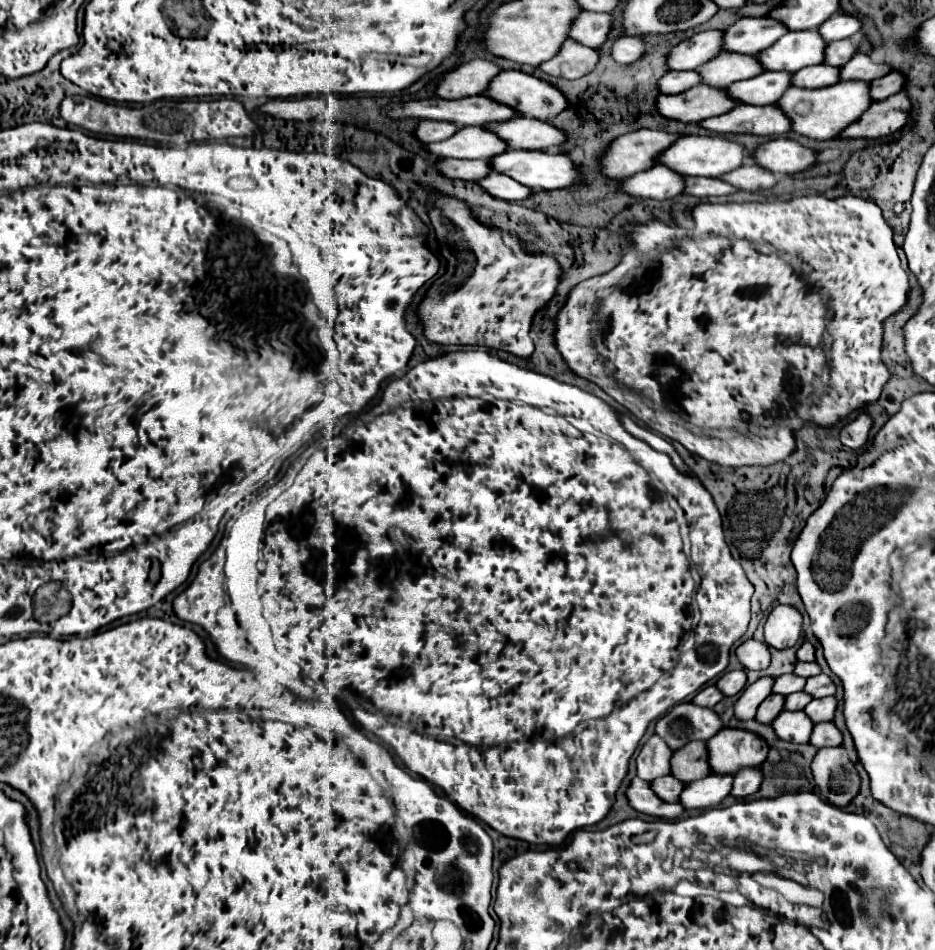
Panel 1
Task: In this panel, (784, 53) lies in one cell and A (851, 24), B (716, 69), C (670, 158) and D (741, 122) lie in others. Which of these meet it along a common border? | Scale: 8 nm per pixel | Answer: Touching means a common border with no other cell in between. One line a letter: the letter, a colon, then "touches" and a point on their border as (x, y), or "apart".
A: touches (821, 37)
B: touches (759, 63)
C: apart
D: apart

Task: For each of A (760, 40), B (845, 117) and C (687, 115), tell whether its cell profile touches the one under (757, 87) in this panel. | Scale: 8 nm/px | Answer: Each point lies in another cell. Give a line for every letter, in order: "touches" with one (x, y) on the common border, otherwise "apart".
A: apart
B: touches (782, 94)
C: touches (730, 96)

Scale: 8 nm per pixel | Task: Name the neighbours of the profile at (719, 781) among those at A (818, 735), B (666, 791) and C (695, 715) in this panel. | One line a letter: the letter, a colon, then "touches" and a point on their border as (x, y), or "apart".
A: apart
B: touches (681, 792)
C: apart

